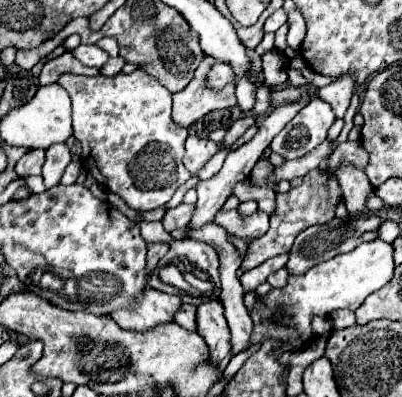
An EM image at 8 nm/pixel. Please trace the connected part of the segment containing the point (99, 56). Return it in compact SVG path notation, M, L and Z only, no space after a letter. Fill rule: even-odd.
M80 44L78 48L72 50L72 54L86 66L94 66L94 68L102 68L106 62L108 62L108 52L104 52L102 48L98 46L84 46Z

